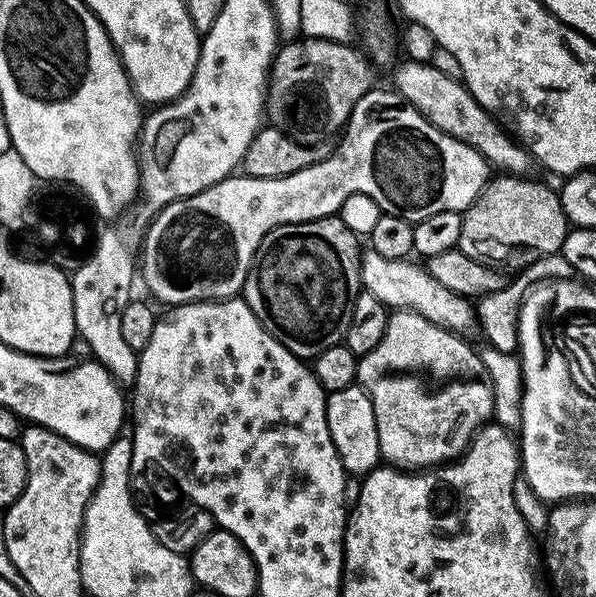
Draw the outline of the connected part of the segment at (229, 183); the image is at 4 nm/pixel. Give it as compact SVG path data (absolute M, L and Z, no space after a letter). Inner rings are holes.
M371 96L358 99L358 103L352 109L352 115L346 122L346 128L343 130L344 138L340 141L340 146L333 151L332 154L325 156L319 161L315 161L310 167L306 167L302 171L294 171L290 175L282 177L249 177L247 175L233 175L224 178L216 184L212 184L210 188L196 193L194 197L184 197L177 201L172 201L171 204L165 205L160 212L151 220L145 238L142 242L142 281L144 277L144 285L157 297L160 301L165 301L165 306L175 307L177 305L189 305L195 301L226 301L235 298L237 294L243 290L244 280L248 278L248 272L252 266L252 258L256 255L256 249L262 243L262 239L270 231L274 231L280 225L293 225L294 223L302 223L303 221L316 221L319 217L330 217L339 214L342 203L346 203L346 199L350 199L350 195L361 193L362 195L370 195L370 199L374 199L374 203L378 203L381 214L390 216L398 216L401 219L411 223L426 219L426 215L438 215L438 211L454 211L460 213L463 210L469 209L476 196L483 191L485 185L490 180L490 166L481 153L475 153L472 148L466 143L455 141L450 135L446 135L438 127L434 127L428 120L419 113L418 110L411 107L403 107L404 109L376 109L372 113Z

